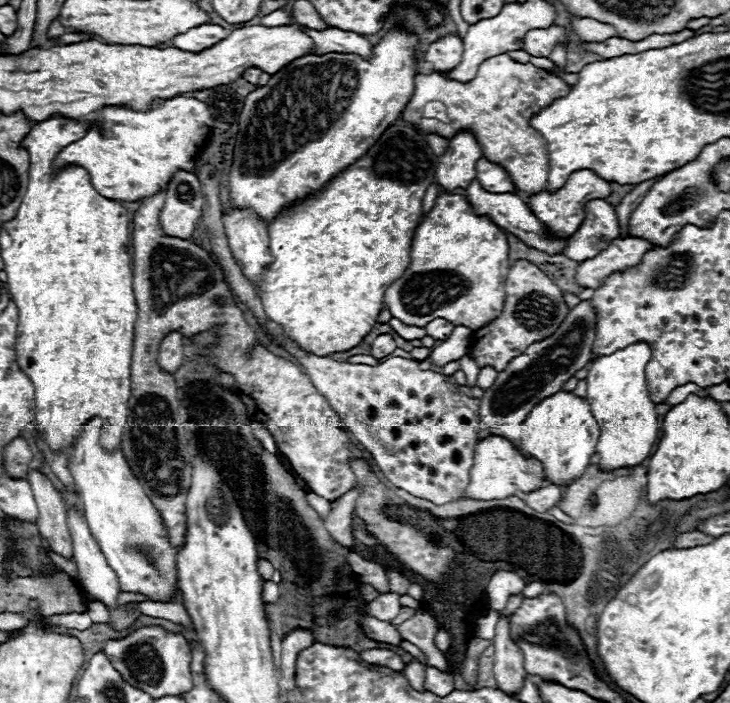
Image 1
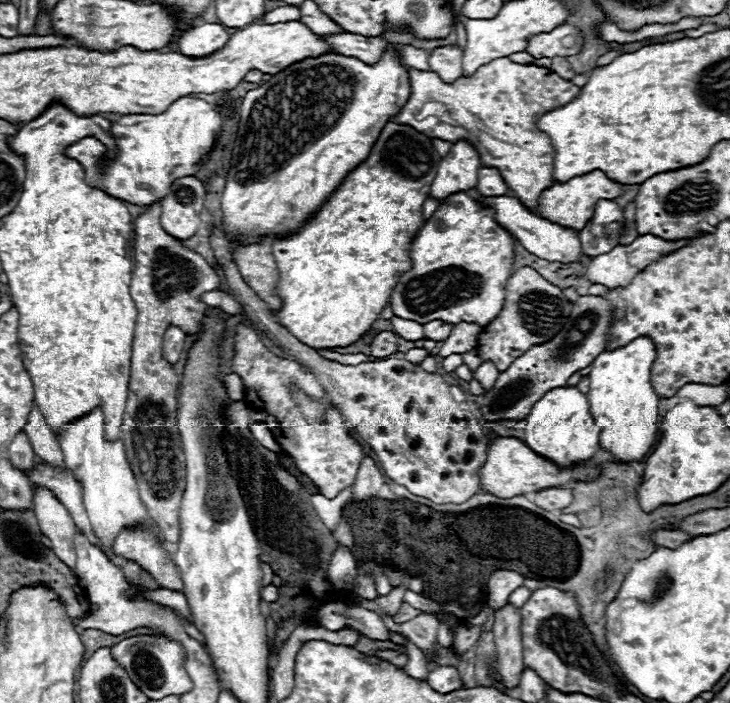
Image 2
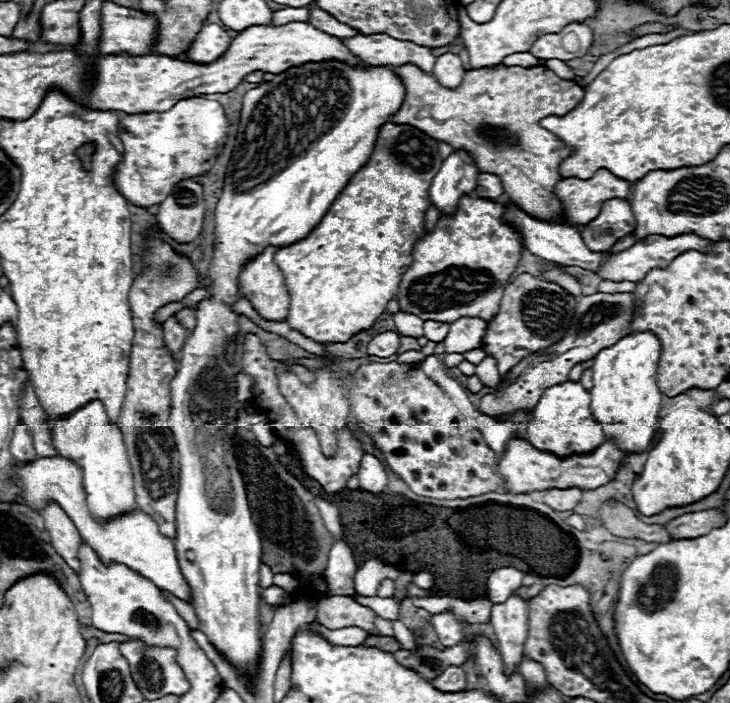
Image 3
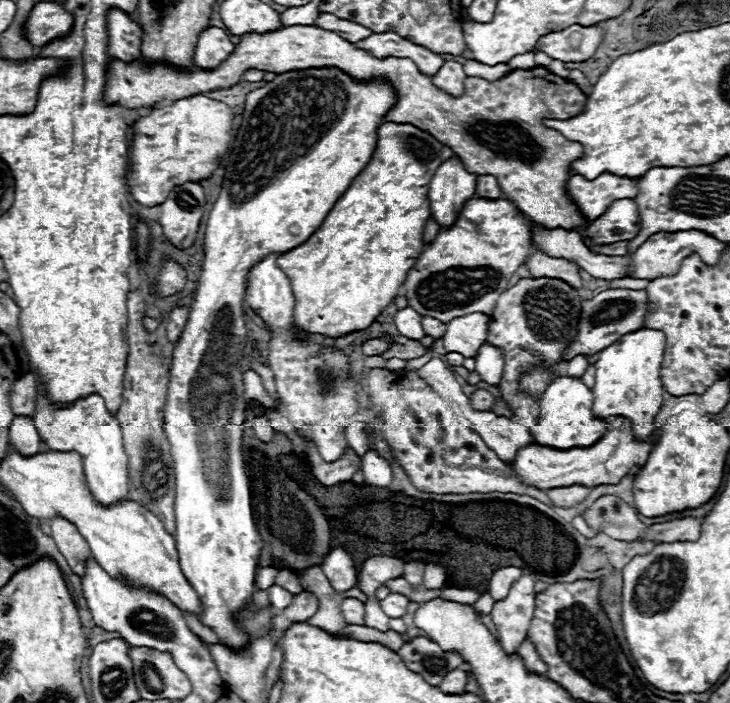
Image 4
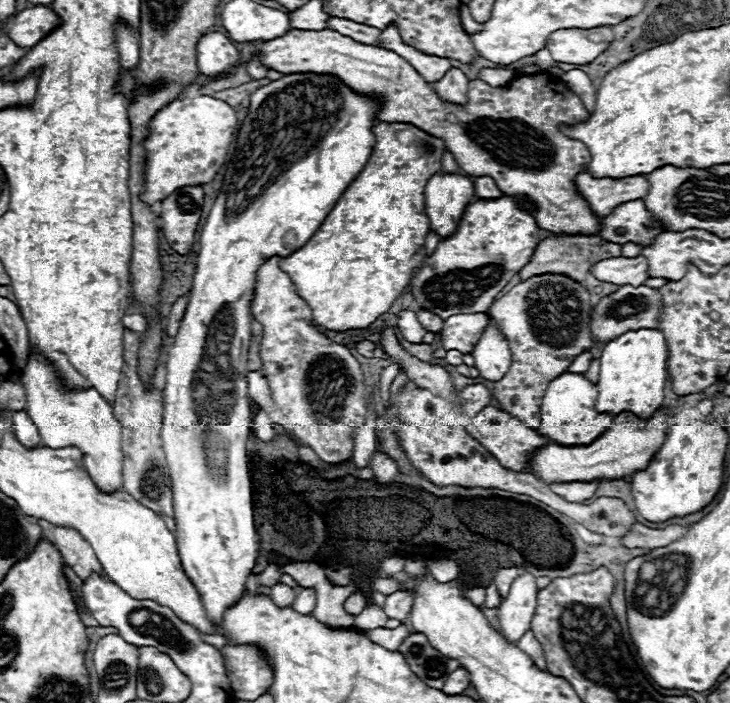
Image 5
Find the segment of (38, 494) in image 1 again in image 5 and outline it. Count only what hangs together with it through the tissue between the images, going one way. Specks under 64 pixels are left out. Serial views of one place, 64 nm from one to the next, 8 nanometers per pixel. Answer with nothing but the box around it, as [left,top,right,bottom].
[52,526,104,580]

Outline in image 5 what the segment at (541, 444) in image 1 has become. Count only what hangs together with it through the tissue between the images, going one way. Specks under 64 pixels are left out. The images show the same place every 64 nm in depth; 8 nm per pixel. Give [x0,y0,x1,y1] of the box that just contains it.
[538,374,612,446]

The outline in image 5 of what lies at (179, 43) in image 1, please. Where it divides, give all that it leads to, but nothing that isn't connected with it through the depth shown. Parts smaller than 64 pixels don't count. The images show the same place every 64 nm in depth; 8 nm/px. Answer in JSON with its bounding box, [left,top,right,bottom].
[196,30,240,76]

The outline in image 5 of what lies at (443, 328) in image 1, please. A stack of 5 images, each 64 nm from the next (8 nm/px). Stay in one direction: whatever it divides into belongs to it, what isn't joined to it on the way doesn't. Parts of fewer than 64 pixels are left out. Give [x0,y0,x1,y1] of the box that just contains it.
[416,310,444,334]

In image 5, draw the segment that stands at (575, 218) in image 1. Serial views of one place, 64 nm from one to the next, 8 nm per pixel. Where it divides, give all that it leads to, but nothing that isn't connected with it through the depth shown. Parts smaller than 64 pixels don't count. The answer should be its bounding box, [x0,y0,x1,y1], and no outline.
[576,174,648,216]

